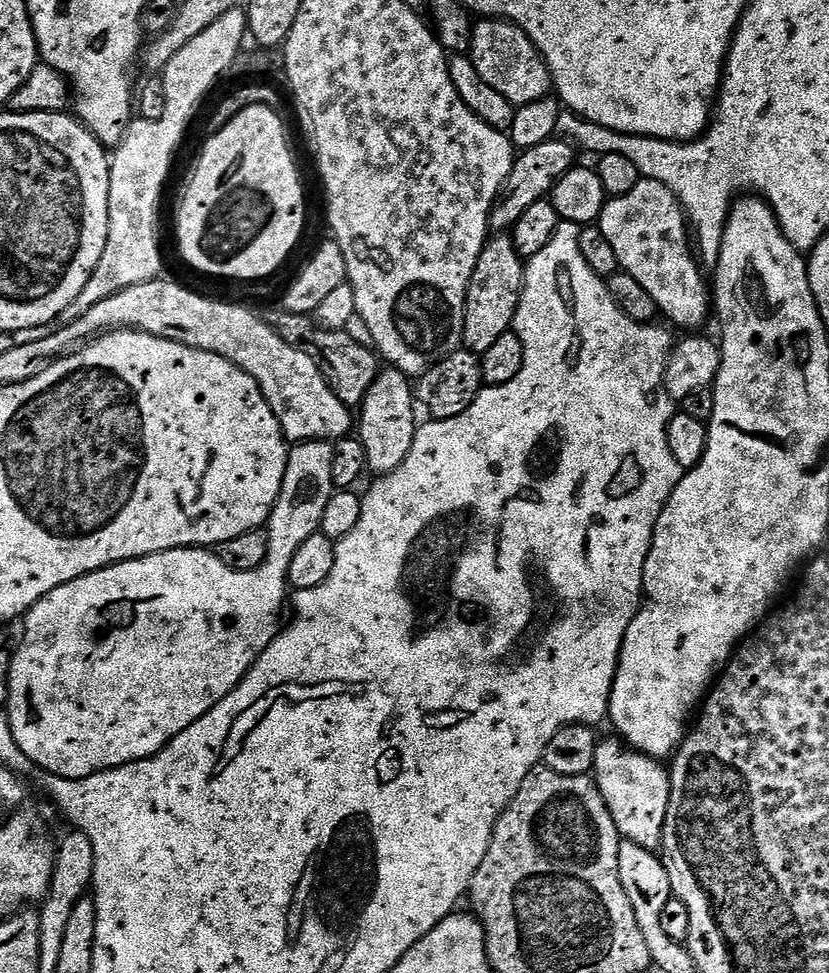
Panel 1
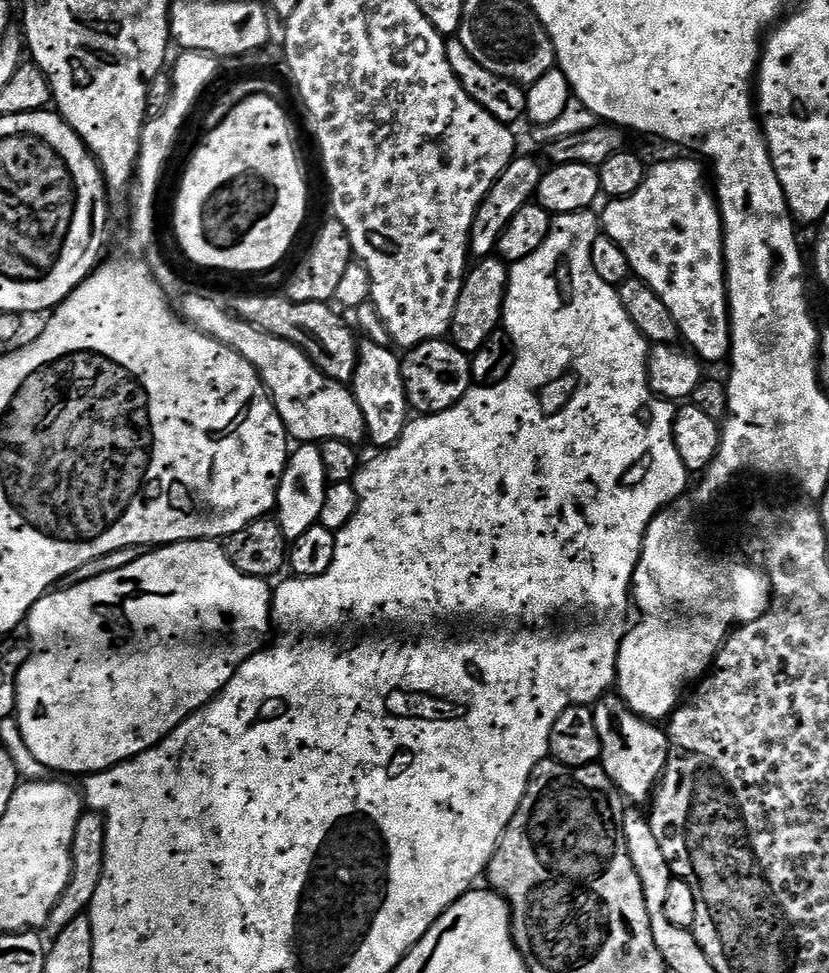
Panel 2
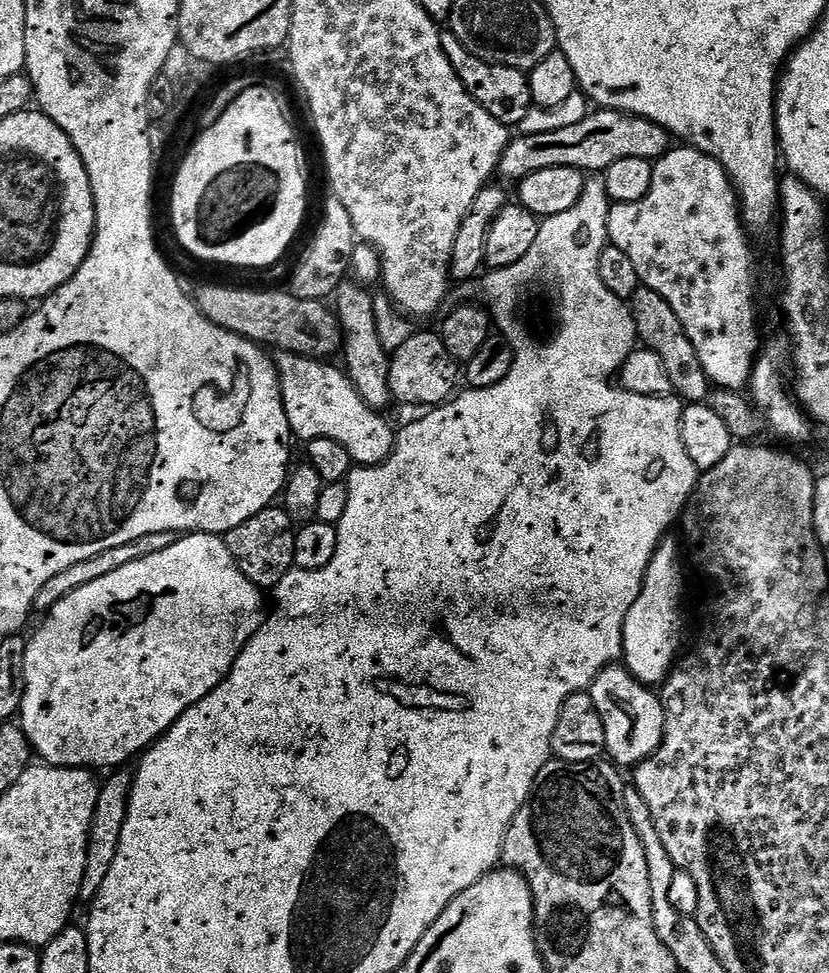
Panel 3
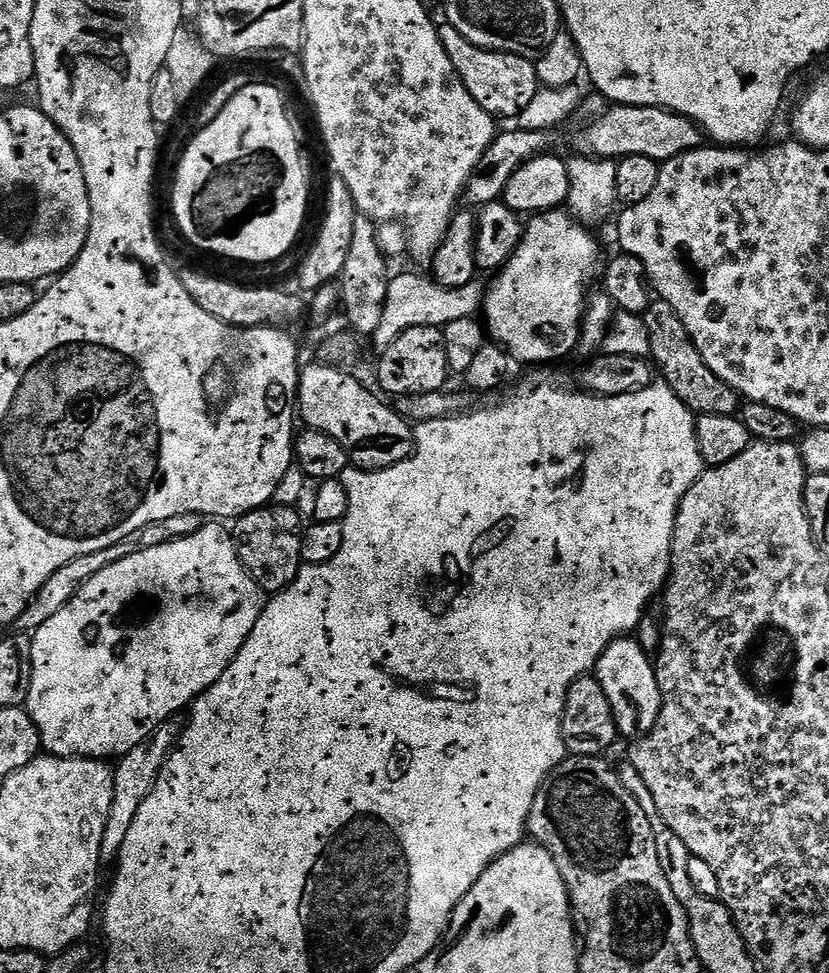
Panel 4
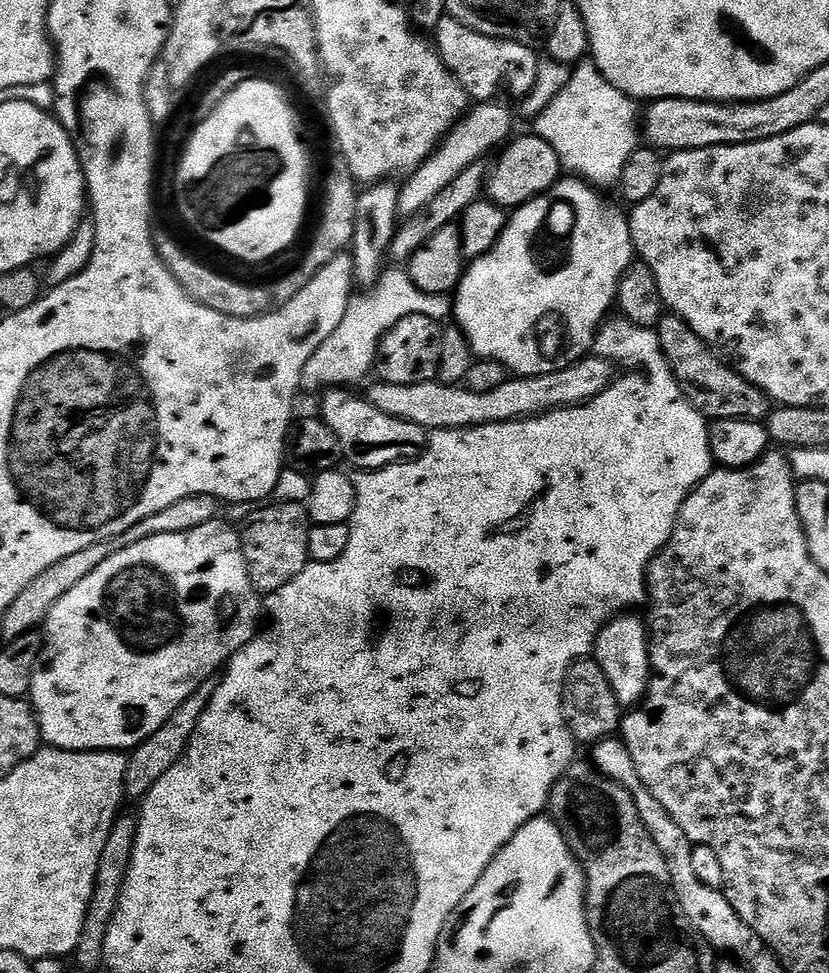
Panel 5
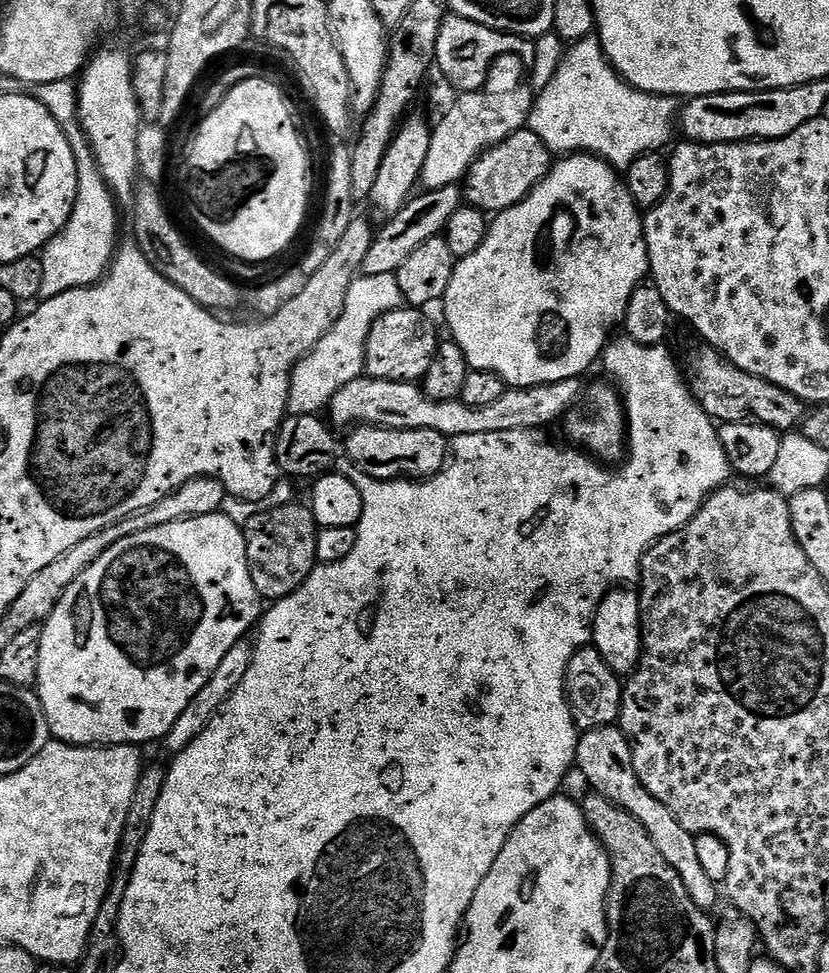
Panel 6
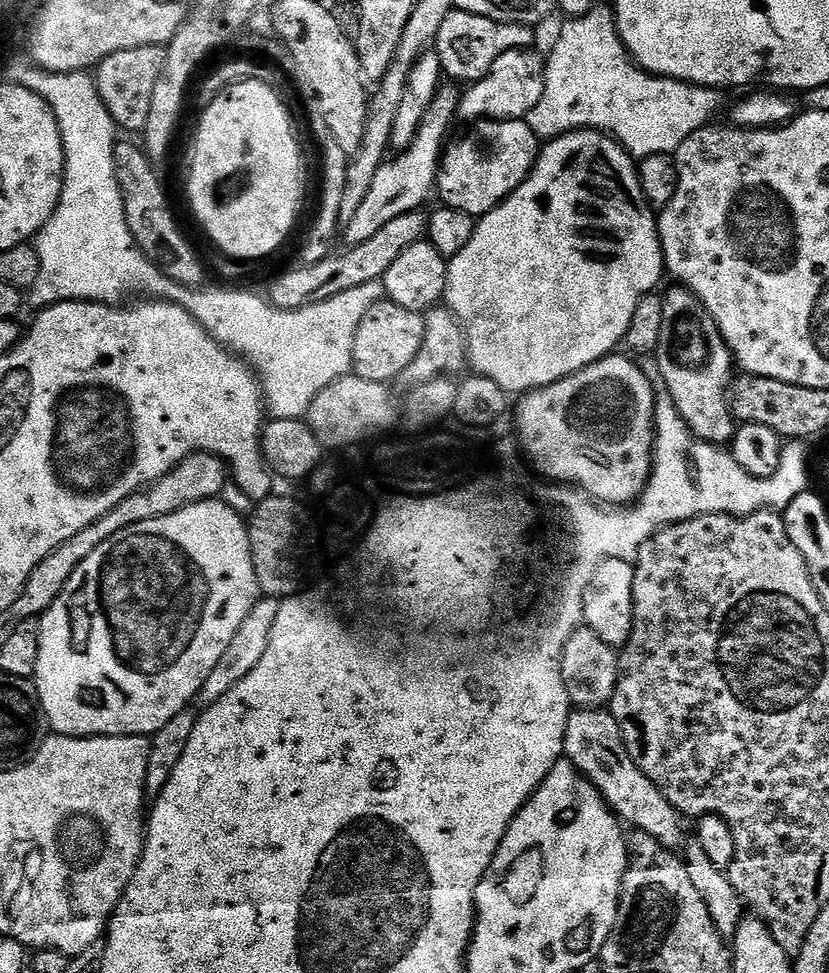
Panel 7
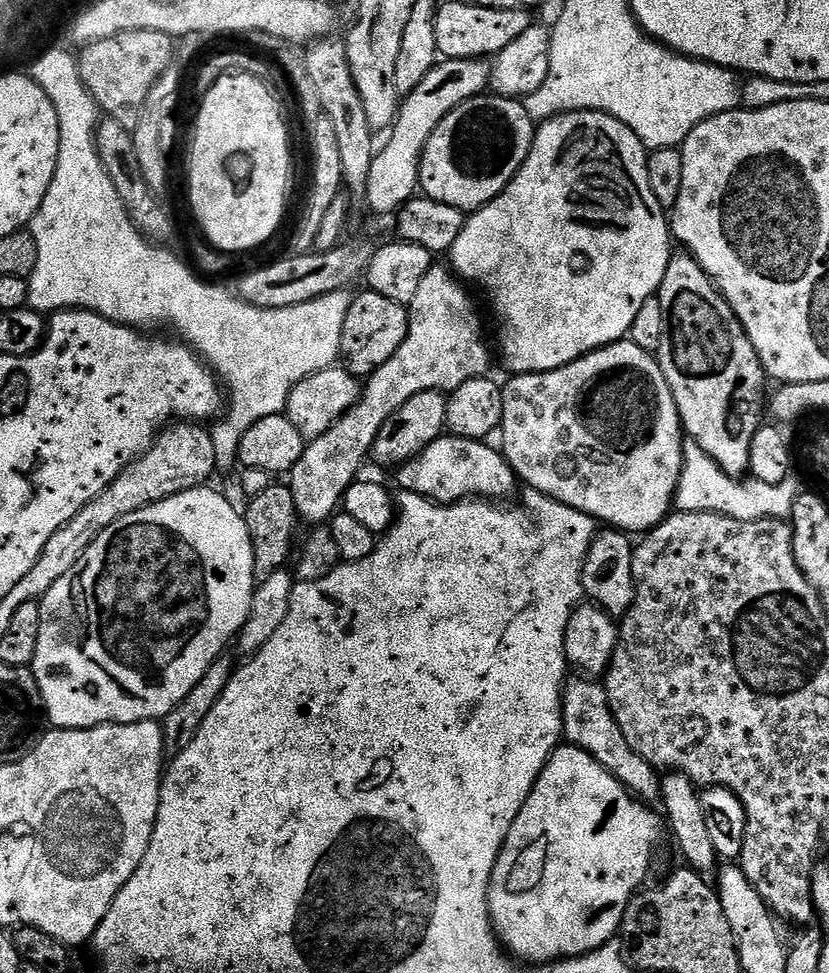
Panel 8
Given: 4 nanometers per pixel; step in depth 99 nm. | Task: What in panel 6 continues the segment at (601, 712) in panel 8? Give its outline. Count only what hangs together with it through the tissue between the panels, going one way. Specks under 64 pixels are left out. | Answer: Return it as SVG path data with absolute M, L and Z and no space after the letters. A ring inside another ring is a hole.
M609 726L606 728L587 729L577 739L576 742L576 763L575 767L580 768L584 775L584 780L589 784L591 791L597 796L605 796L610 802L614 802L622 810L626 810L633 816L637 822L646 830L650 842L658 846L658 854L670 862L670 866L682 878L682 886L686 888L686 894L692 899L699 908L712 910L716 904L716 892L718 885L706 878L706 870L702 870L702 862L698 859L698 849L694 847L696 836L688 832L670 814L646 786L640 784L638 774L634 774L634 758L630 754L628 739L624 736L624 731L618 726Z

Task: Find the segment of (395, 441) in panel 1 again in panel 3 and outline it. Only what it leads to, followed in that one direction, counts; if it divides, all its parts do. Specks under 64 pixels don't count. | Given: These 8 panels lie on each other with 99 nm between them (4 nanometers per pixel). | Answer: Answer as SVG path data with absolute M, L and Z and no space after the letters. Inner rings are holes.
M345 279L344 283L336 287L334 293L334 311L342 333L342 357L344 356L343 367L346 369L350 382L362 394L362 398L377 410L387 409L387 404L393 403L392 391L390 390L390 362L392 357L386 350L383 338L380 335L381 317L376 314L376 300L371 296L367 287L361 286L355 279Z

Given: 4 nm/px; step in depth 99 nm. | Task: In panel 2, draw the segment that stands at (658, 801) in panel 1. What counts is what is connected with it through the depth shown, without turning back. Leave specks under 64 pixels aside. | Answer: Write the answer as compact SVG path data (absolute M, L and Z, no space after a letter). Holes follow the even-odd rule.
M605 694L596 701L592 708L594 714L594 726L598 726L598 738L600 739L599 763L606 770L610 782L620 792L625 801L633 805L640 806L651 797L656 791L657 784L660 783L660 776L664 773L664 767L668 761L668 733L659 723L643 720L619 694Z

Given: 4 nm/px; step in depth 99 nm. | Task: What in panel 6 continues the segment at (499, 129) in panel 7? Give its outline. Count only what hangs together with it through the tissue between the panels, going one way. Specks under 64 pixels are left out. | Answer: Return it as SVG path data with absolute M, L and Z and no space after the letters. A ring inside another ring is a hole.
M521 130L477 157L463 181L463 195L471 207L479 208L485 214L504 212L528 197L534 186L548 176L553 163L553 153L549 152L542 138L533 132Z

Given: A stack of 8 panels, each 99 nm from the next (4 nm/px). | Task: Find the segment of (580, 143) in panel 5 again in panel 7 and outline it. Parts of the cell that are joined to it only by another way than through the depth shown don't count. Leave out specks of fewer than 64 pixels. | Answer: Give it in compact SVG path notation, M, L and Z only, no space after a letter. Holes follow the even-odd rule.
M598 4L584 16L571 17L562 32L562 38L559 39L558 46L555 46L552 53L546 56L546 67L544 70L545 90L542 91L542 98L538 104L528 112L526 117L530 130L534 130L534 134L541 141L547 142L556 136L561 136L567 132L575 132L579 128L594 128L597 131L607 132L629 152L629 154L637 161L644 160L648 156L654 154L662 154L667 156L675 154L682 146L682 142L686 142L686 138L690 138L690 134L696 133L700 128L705 127L709 120L718 110L720 106L721 93L715 88L708 88L698 84L688 84L685 80L671 80L668 76L654 76L651 72L645 72L643 68L629 55L625 50L625 46L621 41L620 35L616 30L615 12L609 5Z

